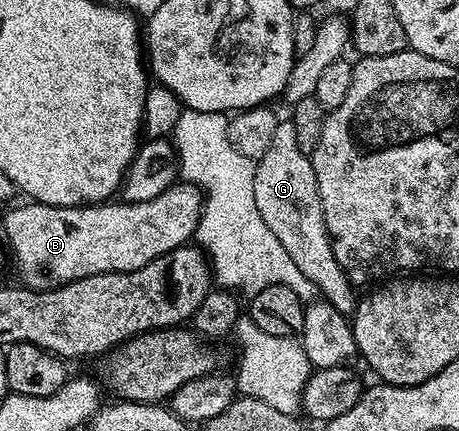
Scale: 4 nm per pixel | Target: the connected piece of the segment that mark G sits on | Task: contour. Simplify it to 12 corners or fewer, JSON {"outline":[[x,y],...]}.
{"outline":[[279,121],[256,209],[325,302],[353,312],[316,173]]}

